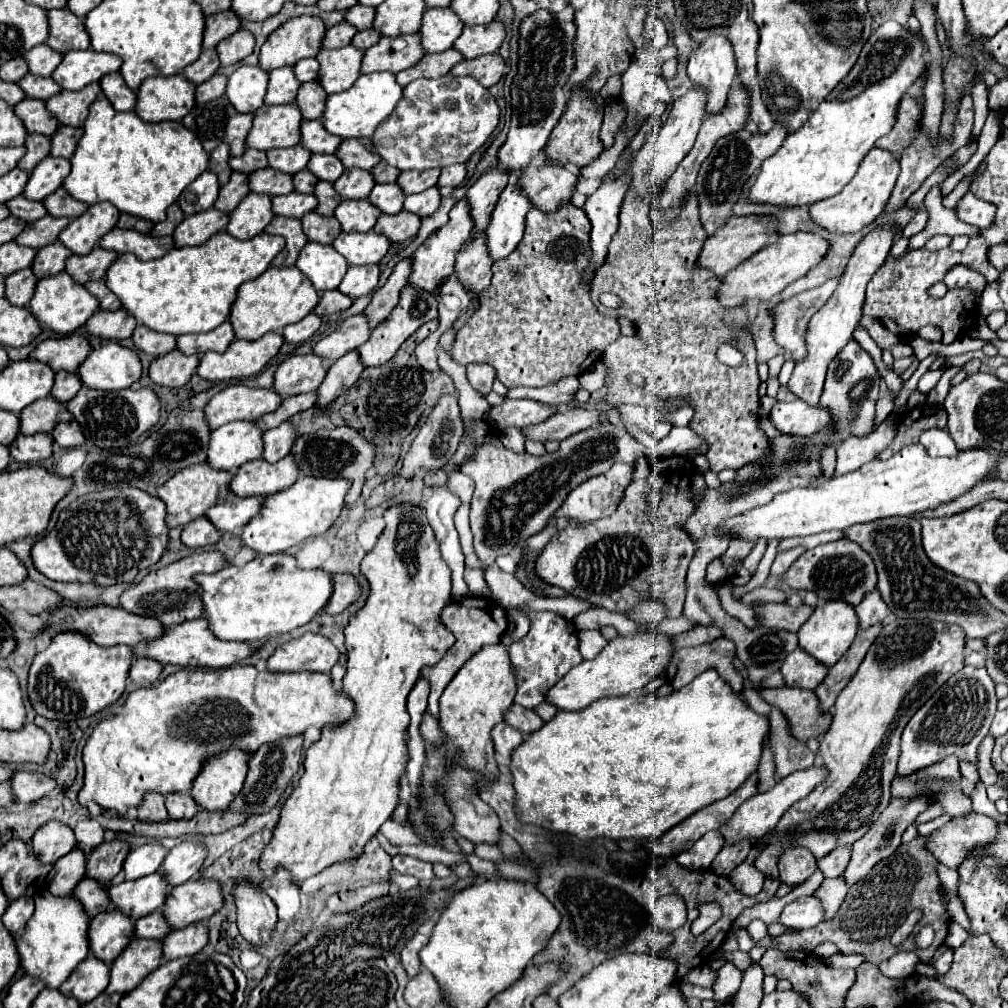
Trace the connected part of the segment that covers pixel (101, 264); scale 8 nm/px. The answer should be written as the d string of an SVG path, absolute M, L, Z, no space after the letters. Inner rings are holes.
M92 249L92 253L88 255L70 255L68 263L66 263L66 273L70 277L74 277L76 283L84 285L88 281L96 281L96 279L104 279L110 263L116 259L114 251L106 251L106 249Z

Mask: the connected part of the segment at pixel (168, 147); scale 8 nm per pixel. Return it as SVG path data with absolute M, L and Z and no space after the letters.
M98 97L90 105L90 113L82 127L82 137L76 145L76 151L70 159L72 169L70 175L62 181L62 187L78 201L86 205L96 205L102 201L110 201L118 211L128 215L160 223L166 217L166 209L180 197L180 193L208 169L208 153L202 149L198 137L188 131L180 121L162 121L162 123L146 123L136 117L134 111L118 113L112 109L106 97Z

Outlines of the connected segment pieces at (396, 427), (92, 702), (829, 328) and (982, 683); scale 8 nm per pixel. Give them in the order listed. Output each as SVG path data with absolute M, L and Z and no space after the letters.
M438 319L424 323L408 341L404 341L402 349L396 353L396 357L392 357L392 361L388 361L388 365L378 365L376 369L364 369L360 379L346 393L342 393L332 405L314 407L304 413L296 413L296 417L292 417L290 421L296 425L298 435L316 433L324 425L332 425L332 427L350 425L358 429L362 435L366 435L366 439L376 443L378 451L376 451L374 467L378 475L390 473L400 459L402 439L416 427L420 415L426 409L432 409L440 395L454 391L454 383L444 371L434 371L434 373L426 371L418 365L414 357L416 345L436 329L438 329Z
M60 631L52 637L52 643L34 657L30 667L28 695L32 707L38 715L62 723L90 717L122 697L132 659L134 651L128 645L102 649L84 633Z
M878 227L872 229L862 241L860 245L856 245L856 249L852 251L852 257L848 259L848 269L844 269L844 273L840 275L838 287L834 291L834 295L826 301L826 305L822 305L818 309L818 313L812 317L812 321L808 323L808 333L806 333L806 347L808 347L808 355L796 363L794 373L788 381L788 387L792 393L796 393L800 399L804 399L810 405L818 405L820 393L822 393L822 385L824 385L824 377L826 377L826 367L828 363L840 353L840 349L850 341L854 329L860 323L862 317L862 307L864 307L864 293L866 293L866 285L872 279L872 275L876 273L876 269L880 269L880 265L884 263L884 259L888 257L894 237L900 233L898 227Z
M964 667L954 677L950 677L908 721L902 743L900 743L900 759L898 759L898 775L910 775L922 767L942 761L948 755L956 755L962 761L976 763L976 749L980 741L986 737L992 717L996 713L998 697L994 693L994 683L988 677L986 669Z

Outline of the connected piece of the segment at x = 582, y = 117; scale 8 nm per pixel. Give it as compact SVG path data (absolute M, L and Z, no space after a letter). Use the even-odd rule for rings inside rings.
M596 93L596 97L588 97L588 101L584 101L584 97L570 97L564 115L560 117L558 125L550 135L550 145L546 145L544 149L552 161L558 161L562 165L570 161L578 167L584 167L602 153L602 143L598 139L598 133L604 117L604 107L600 103L602 103L600 93Z

